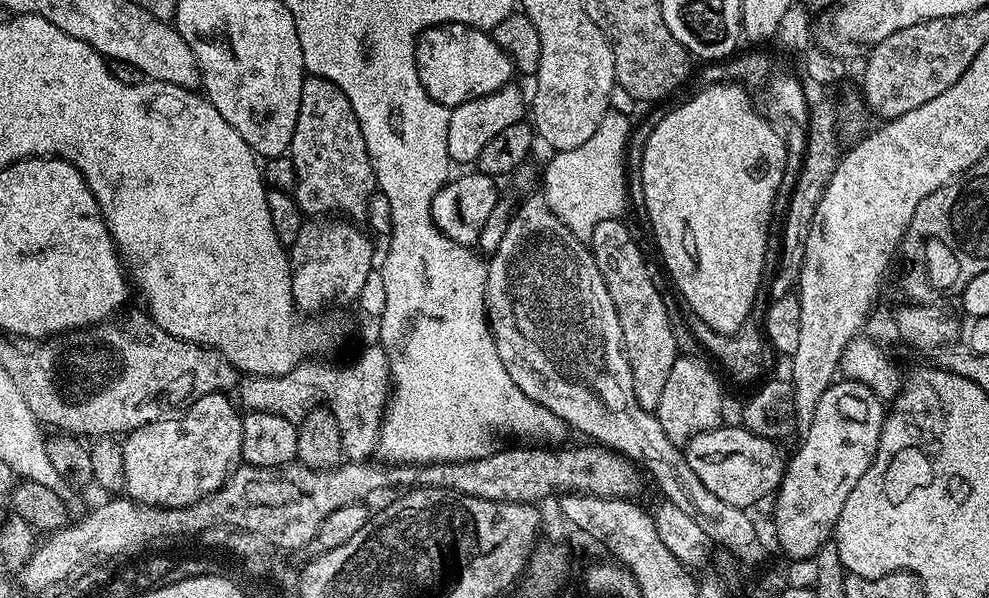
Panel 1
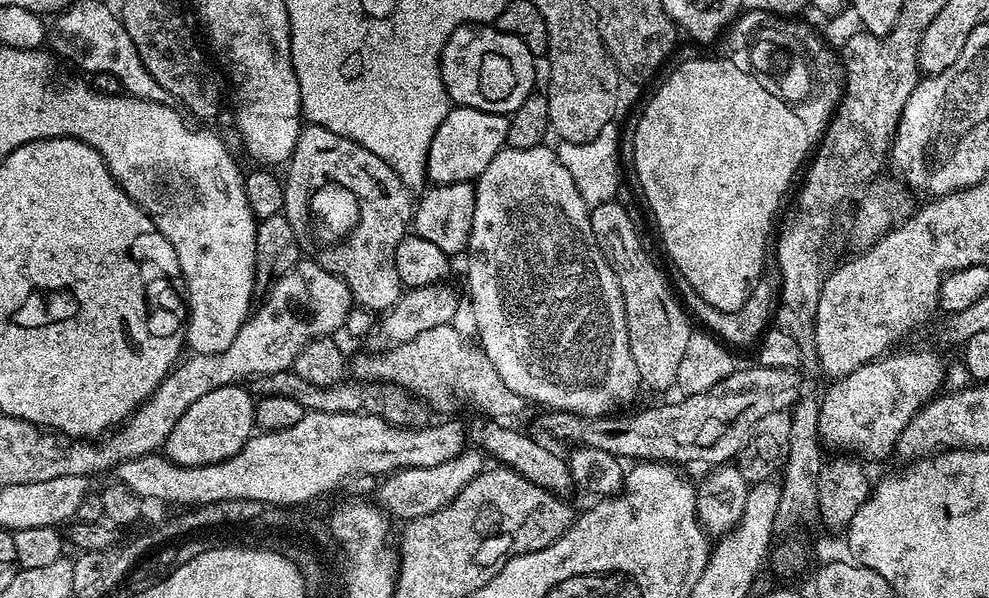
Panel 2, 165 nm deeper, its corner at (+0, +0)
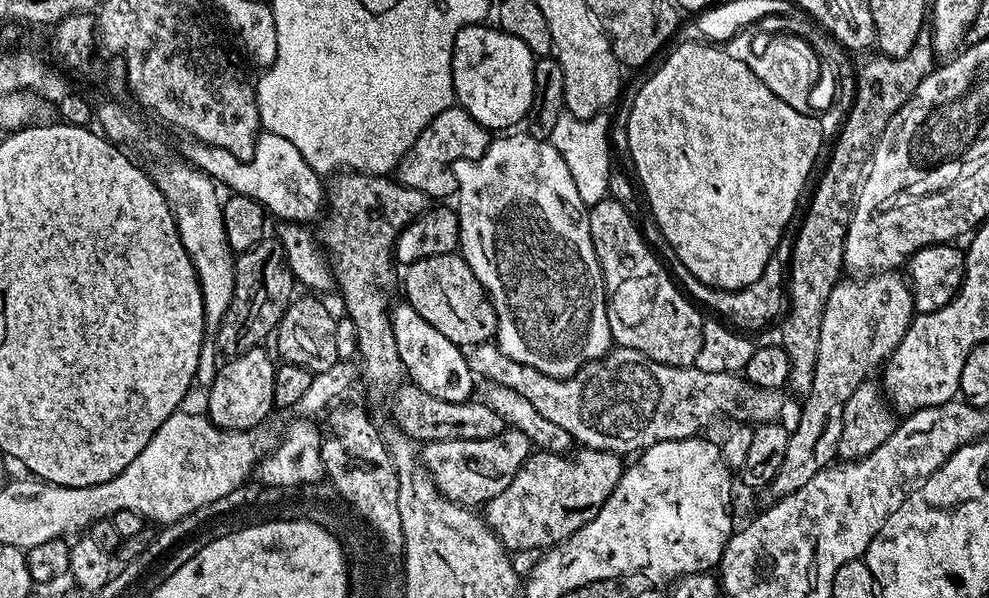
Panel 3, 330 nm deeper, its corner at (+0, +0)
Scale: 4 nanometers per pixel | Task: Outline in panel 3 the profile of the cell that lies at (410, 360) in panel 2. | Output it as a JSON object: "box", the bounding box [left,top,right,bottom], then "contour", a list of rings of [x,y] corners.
{"box":[466,342,784,453],"contour":[[[495,342],[474,345],[466,352],[473,377],[501,384],[526,398],[534,410],[557,426],[562,426],[577,445],[603,452],[639,453],[667,440],[684,440],[703,433],[703,428],[719,416],[733,416],[736,422],[771,424],[784,412],[784,392],[759,388],[743,375],[706,374],[695,366],[666,366],[646,358],[638,350],[613,347],[603,360],[592,360],[572,376],[559,380],[534,370],[522,362],[506,358]]]}

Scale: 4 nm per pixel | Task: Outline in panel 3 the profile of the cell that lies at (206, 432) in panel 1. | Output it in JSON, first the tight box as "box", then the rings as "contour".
{"box":[206,347,277,432],"contour":[[[263,347],[251,348],[241,356],[225,359],[225,364],[217,370],[216,381],[208,392],[206,415],[218,427],[227,428],[230,432],[257,428],[274,412],[274,374],[277,365],[272,364],[273,357],[268,357],[264,351]]]}

